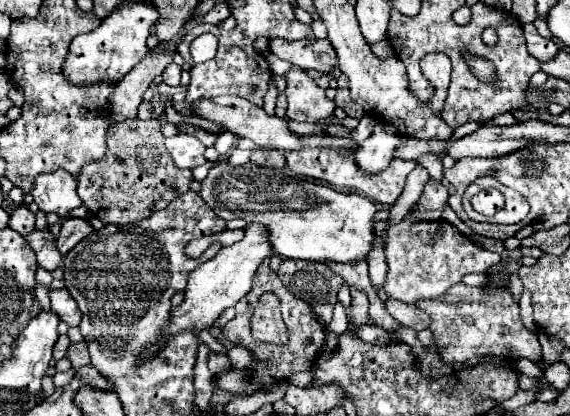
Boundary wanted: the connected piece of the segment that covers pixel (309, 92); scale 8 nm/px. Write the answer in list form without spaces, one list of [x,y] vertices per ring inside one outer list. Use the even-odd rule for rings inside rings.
[[[293,67],[287,75],[287,117],[293,121],[319,123],[325,119],[333,119],[335,103],[325,95],[325,89],[315,85],[313,79],[305,75],[303,69]]]

